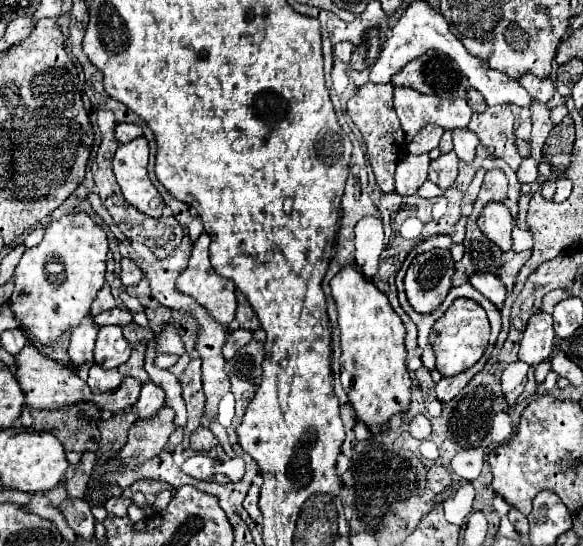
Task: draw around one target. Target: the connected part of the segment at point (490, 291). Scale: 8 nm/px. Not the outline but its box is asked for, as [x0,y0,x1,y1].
[470,274,506,308]

